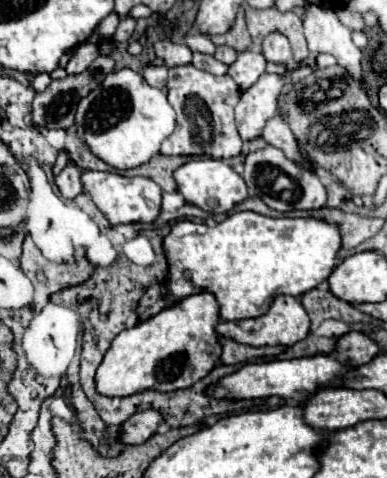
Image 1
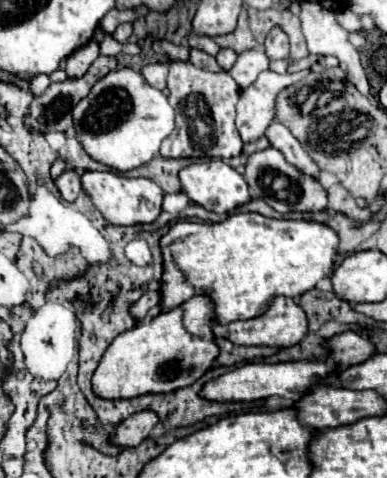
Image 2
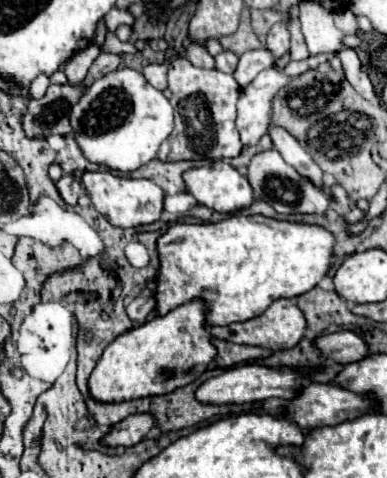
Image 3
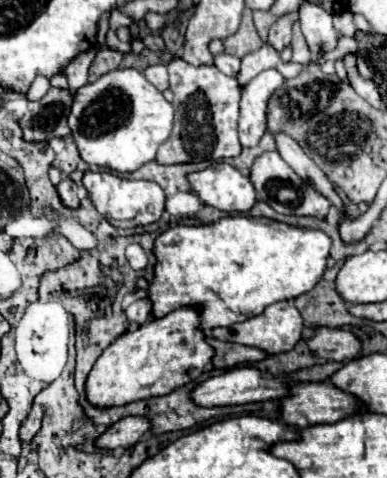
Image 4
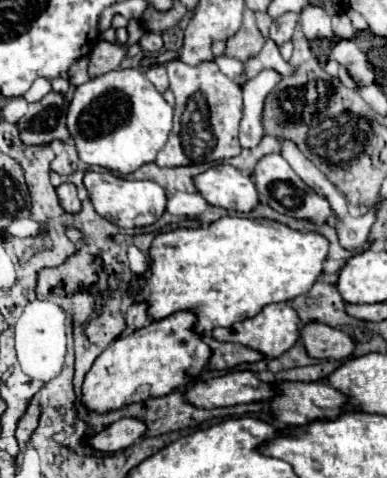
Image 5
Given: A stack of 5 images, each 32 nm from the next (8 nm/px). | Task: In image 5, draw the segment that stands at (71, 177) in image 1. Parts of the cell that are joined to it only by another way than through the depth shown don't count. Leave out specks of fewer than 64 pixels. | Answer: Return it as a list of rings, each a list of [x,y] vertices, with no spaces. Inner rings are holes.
[[[62,182],[58,188],[58,198],[60,198],[60,204],[66,212],[78,212],[80,210],[80,200],[76,196],[76,186],[70,184],[70,182]]]

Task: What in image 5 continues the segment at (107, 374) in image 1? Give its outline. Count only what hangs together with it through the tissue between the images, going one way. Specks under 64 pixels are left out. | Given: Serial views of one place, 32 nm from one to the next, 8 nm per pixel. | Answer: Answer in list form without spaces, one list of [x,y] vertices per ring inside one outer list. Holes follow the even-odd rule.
[[[180,310],[114,340],[102,352],[102,356],[96,358],[94,366],[84,378],[84,404],[96,412],[110,412],[134,402],[166,396],[180,386],[192,384],[212,356],[212,350],[202,342],[202,336],[194,330],[194,326],[196,314],[190,310]]]

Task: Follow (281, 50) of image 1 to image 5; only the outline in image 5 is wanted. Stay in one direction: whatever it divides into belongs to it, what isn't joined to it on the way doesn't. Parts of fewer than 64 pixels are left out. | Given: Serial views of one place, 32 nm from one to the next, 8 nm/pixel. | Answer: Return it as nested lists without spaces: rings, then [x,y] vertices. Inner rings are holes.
[[[284,14],[270,26],[270,40],[280,48],[284,42],[292,38],[294,26],[298,22],[298,14]]]

